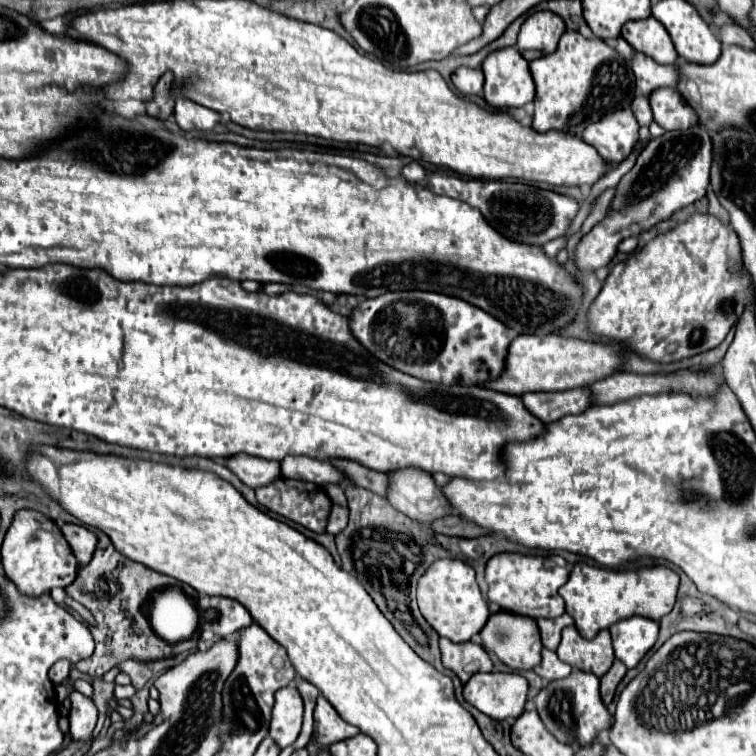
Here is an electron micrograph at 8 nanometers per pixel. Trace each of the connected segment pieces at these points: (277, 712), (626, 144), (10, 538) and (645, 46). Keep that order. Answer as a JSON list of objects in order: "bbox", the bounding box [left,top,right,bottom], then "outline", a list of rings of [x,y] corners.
[{"bbox":[269,685,303,749],"outline":[[[293,685],[283,687],[275,695],[269,735],[283,749],[297,739],[297,735],[301,731],[301,721],[303,721],[303,699],[301,699],[297,687],[293,687]]]},{"bbox":[583,109,639,165],"outline":[[[631,109],[605,115],[583,131],[583,141],[593,145],[611,165],[621,163],[639,139],[639,123]]]},{"bbox":[1,509,77,597],"outline":[[[21,509],[15,513],[13,523],[3,539],[1,565],[5,569],[5,575],[17,583],[21,593],[29,597],[49,593],[53,587],[67,587],[77,577],[77,559],[63,533],[55,521],[35,509]]]},{"bbox":[621,17,679,63],"outline":[[[655,17],[627,23],[621,31],[621,37],[635,51],[655,59],[657,63],[677,63],[679,59],[667,29]]]}]

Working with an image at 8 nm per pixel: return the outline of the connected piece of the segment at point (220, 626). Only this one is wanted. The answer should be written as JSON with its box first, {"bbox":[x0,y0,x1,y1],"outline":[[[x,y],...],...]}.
{"bbox":[197,595,253,637],"outline":[[[201,595],[197,601],[197,607],[201,611],[215,609],[219,613],[219,617],[215,621],[201,621],[201,629],[209,629],[219,637],[229,637],[253,623],[249,611],[241,603],[227,599],[227,597]]]}

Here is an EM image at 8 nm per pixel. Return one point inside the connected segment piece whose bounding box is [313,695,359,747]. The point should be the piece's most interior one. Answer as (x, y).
(329, 728)

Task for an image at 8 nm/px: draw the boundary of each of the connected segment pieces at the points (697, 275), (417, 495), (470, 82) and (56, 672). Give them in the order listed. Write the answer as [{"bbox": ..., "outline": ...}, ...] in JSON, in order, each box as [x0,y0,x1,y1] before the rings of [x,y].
[{"bbox":[589,213,755,363],"outline":[[[693,213],[687,221],[675,225],[673,229],[669,229],[667,233],[663,235],[657,235],[655,239],[651,239],[641,251],[635,251],[631,253],[625,261],[617,263],[609,277],[605,279],[603,283],[603,289],[599,293],[599,297],[595,299],[595,303],[591,305],[589,309],[589,329],[597,335],[603,335],[607,339],[613,339],[613,341],[625,341],[629,345],[631,351],[643,355],[643,357],[649,357],[653,361],[659,361],[659,363],[671,363],[671,361],[681,361],[685,357],[693,357],[697,353],[703,353],[703,351],[709,351],[713,347],[717,347],[729,333],[729,329],[739,321],[739,315],[747,309],[747,305],[753,305],[755,303],[755,289],[751,289],[751,279],[749,279],[749,273],[745,271],[743,267],[743,257],[741,257],[741,247],[739,247],[739,239],[737,239],[737,233],[733,229],[729,229],[729,225],[721,223],[717,217],[709,215],[709,213]]]},{"bbox":[387,467,453,523],"outline":[[[409,467],[409,469],[389,473],[389,479],[391,479],[391,487],[389,487],[389,493],[387,493],[387,501],[395,509],[403,511],[407,517],[411,517],[419,523],[433,523],[433,521],[453,513],[453,507],[449,505],[447,497],[443,495],[441,487],[435,483],[435,479],[429,473]]]},{"bbox":[451,67,483,95],"outline":[[[459,67],[451,75],[453,85],[465,95],[481,95],[483,93],[483,73],[481,69]]]},{"bbox":[49,659,71,685],"outline":[[[59,659],[51,669],[49,669],[49,679],[59,685],[65,677],[69,677],[69,671],[71,671],[71,663],[67,659]]]}]

